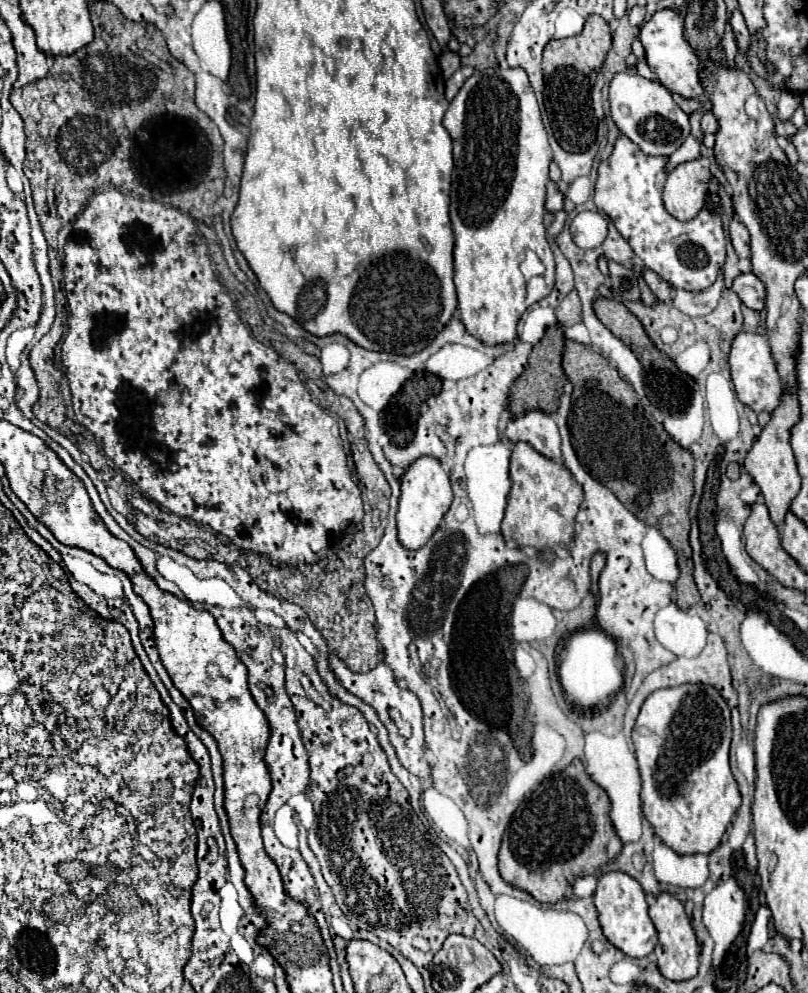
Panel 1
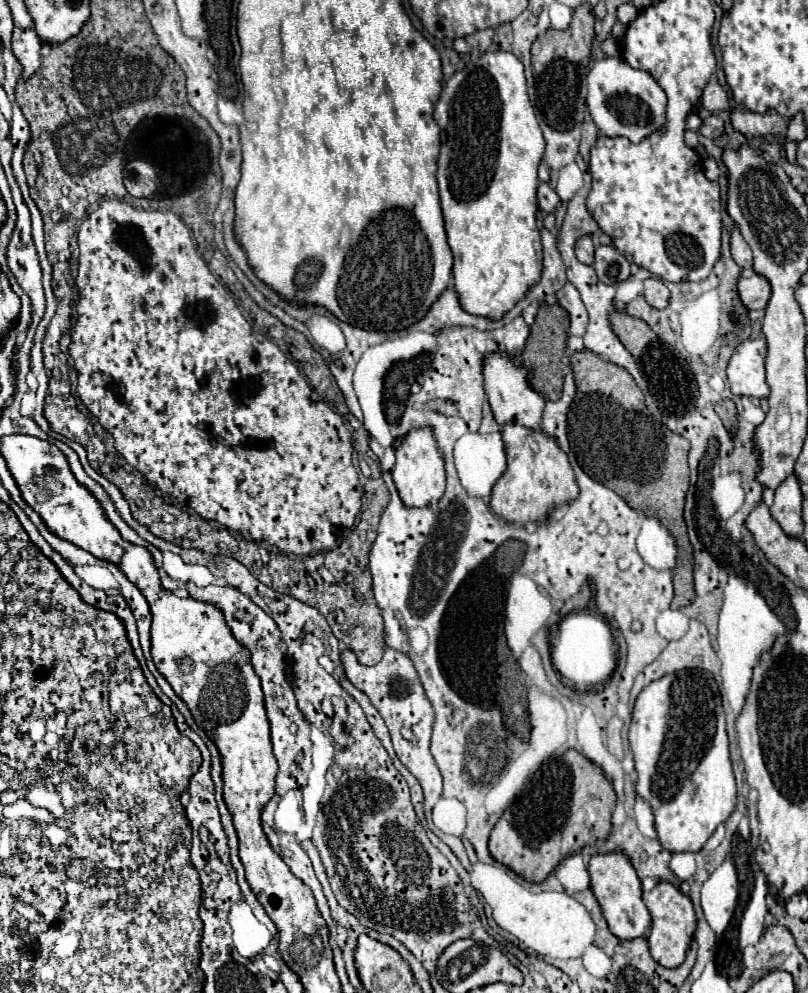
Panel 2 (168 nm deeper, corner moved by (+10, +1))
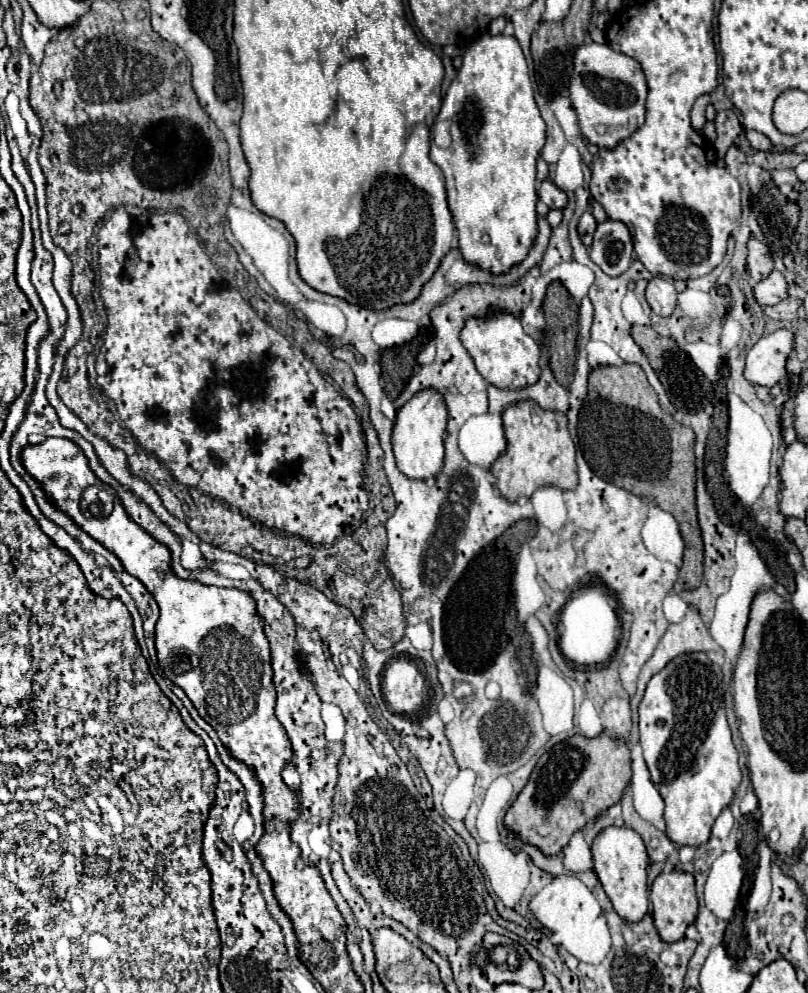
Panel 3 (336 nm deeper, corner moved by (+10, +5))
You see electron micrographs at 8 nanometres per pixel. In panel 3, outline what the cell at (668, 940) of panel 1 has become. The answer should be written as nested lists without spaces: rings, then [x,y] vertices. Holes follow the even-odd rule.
[[[682,870],[662,872],[652,884],[650,898],[652,898],[652,904],[654,904],[652,918],[656,922],[656,928],[660,930],[660,938],[664,938],[664,942],[682,940],[686,926],[692,924],[696,920],[696,914],[698,914],[694,876],[690,872],[682,872]]]

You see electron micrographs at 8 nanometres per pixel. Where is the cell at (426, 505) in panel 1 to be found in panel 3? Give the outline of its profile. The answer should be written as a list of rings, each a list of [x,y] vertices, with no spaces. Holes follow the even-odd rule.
[[[434,388],[416,392],[398,412],[392,428],[392,448],[400,472],[408,478],[430,478],[442,470],[444,464],[444,432],[448,422],[448,408],[444,396]]]

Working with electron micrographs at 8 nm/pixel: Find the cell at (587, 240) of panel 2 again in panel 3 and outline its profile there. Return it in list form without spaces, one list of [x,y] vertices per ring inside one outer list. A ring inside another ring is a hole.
[[[588,206],[586,212],[582,214],[580,222],[578,222],[578,234],[580,234],[580,240],[584,242],[584,246],[590,246],[592,244],[592,234],[596,230],[596,220],[592,216],[592,208]]]

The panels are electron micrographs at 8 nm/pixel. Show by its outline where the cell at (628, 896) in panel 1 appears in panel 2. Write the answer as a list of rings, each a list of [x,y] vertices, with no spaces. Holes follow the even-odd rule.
[[[618,852],[596,854],[596,856],[592,856],[588,870],[590,870],[590,878],[592,878],[590,888],[592,888],[594,898],[600,904],[608,930],[620,940],[636,940],[636,938],[648,936],[650,912],[646,908],[646,904],[642,902],[640,880],[638,880],[632,864],[628,862],[628,858]]]

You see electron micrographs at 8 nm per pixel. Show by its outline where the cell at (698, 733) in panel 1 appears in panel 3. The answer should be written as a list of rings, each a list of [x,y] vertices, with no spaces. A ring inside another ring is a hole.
[[[704,652],[676,656],[648,682],[638,714],[644,760],[666,802],[666,836],[680,846],[708,842],[714,820],[732,802],[742,780],[726,722],[722,668]]]

